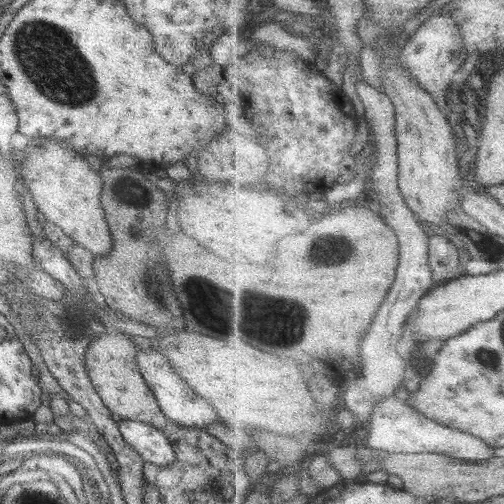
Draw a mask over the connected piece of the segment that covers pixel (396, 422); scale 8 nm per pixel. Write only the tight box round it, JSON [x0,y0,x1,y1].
[368,395,496,463]

